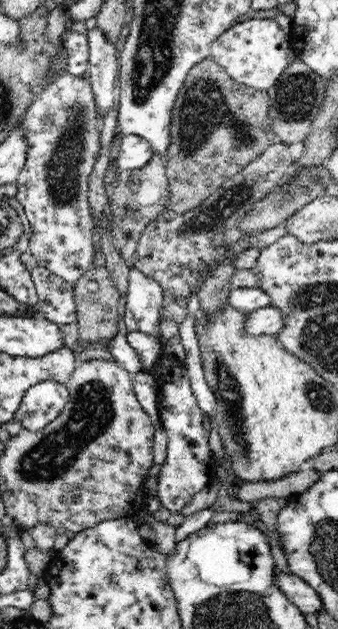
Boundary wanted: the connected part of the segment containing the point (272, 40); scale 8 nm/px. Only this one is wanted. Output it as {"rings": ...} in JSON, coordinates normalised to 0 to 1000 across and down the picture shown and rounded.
{"rings":[[[746,29],[692,38],[669,52],[645,57],[624,73],[624,94],[716,137],[787,143],[811,137],[852,108],[852,86],[864,81],[858,62],[817,32]]]}

